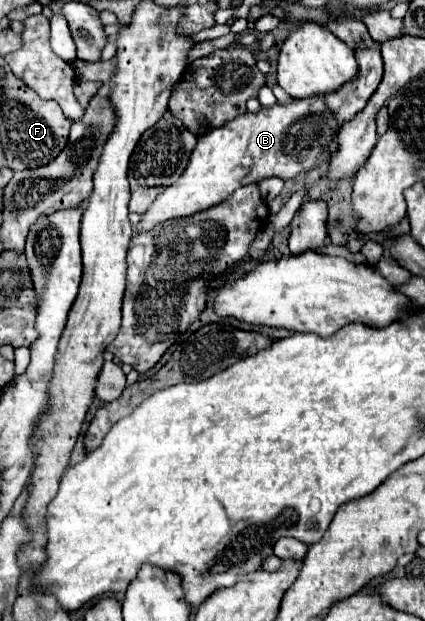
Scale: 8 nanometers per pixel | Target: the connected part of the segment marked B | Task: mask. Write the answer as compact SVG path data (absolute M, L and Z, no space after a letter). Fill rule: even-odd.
M292 100L286 106L276 104L272 108L262 108L258 114L248 112L238 116L224 124L224 128L216 128L198 138L184 174L176 184L164 188L164 192L156 196L142 214L142 220L134 226L134 234L148 232L166 220L192 216L220 204L244 184L260 182L268 176L284 180L296 178L308 164L312 164L312 160L316 160L316 156L320 156L324 144L328 144L328 152L332 154L336 136L332 136L332 116L328 116L324 100ZM328 140L332 140L332 144L328 144Z

